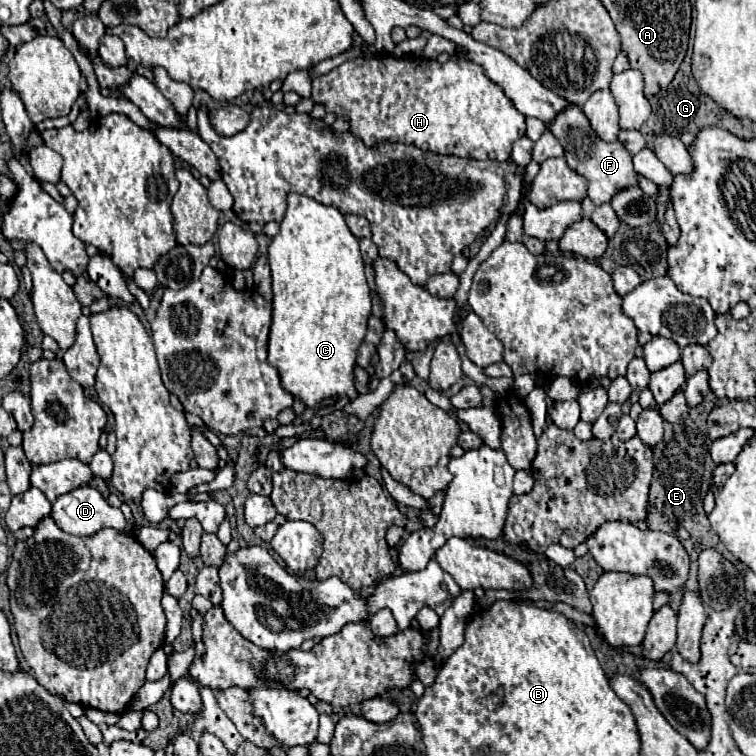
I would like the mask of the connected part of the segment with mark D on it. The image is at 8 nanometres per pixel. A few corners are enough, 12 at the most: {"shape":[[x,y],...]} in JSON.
{"shape":[[93,487],[53,503],[63,531],[89,537],[101,529],[131,535],[121,509]]}

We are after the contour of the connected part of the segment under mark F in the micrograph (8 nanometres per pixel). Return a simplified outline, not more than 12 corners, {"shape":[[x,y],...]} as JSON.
{"shape":[[577,105],[549,129],[595,205],[639,185],[631,153],[601,141]]}

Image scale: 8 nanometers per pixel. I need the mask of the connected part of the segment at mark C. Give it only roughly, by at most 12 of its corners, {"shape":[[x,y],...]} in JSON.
{"shape":[[289,193],[267,361],[307,407],[355,399],[371,315],[339,209]]}

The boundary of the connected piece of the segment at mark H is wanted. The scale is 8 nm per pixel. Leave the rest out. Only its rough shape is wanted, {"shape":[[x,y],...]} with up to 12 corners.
{"shape":[[391,55],[315,77],[365,145],[507,161],[525,115],[479,65]]}

